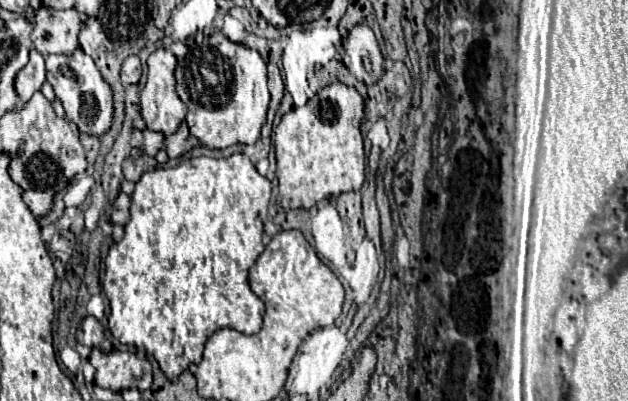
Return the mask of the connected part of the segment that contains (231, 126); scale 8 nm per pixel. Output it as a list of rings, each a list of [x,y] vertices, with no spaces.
[[[216,30],[210,32],[200,46],[190,42],[188,54],[180,58],[176,66],[176,92],[180,100],[188,106],[186,124],[190,128],[190,134],[196,136],[210,150],[228,148],[234,144],[254,144],[260,138],[260,128],[266,122],[266,110],[270,102],[266,82],[266,62],[256,50],[250,50],[244,44],[234,44]]]

